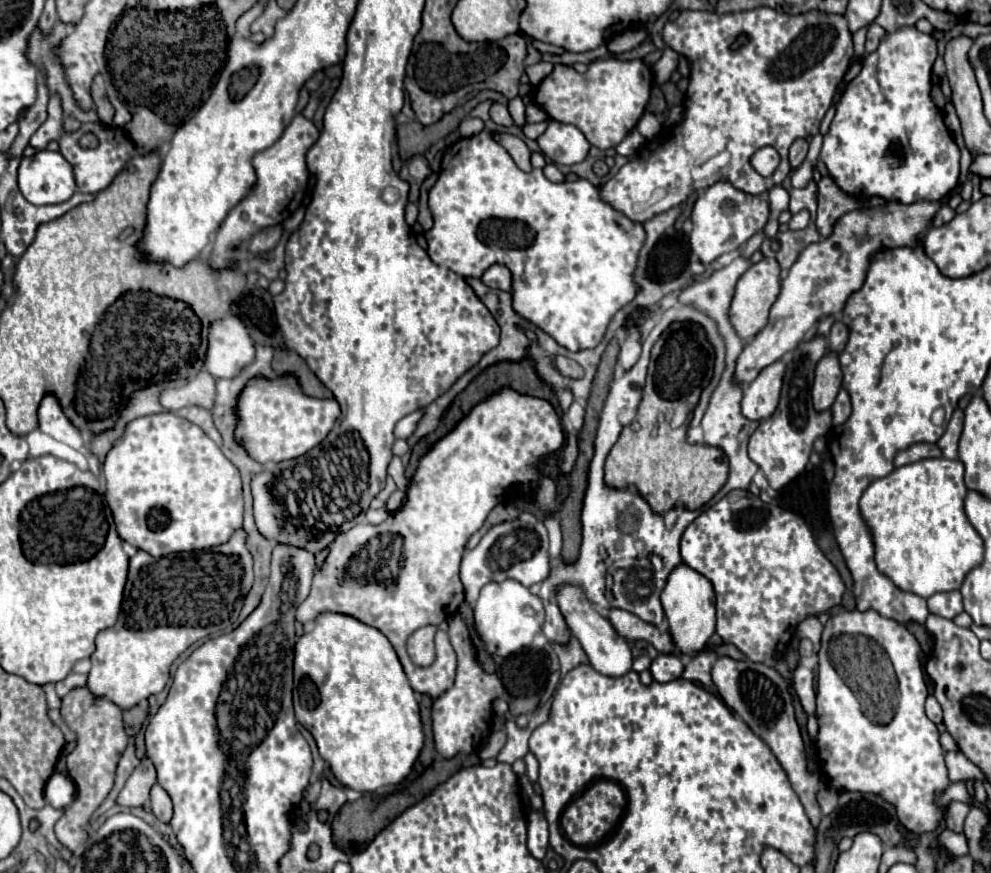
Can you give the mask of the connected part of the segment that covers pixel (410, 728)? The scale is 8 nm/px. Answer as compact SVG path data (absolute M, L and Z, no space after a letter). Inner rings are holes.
M319 613L315 619L315 629L307 631L295 643L295 685L293 685L293 705L297 721L313 735L319 755L331 765L333 775L349 789L355 791L377 791L387 785L399 783L409 775L421 747L423 729L419 717L419 703L415 691L401 669L401 661L389 639L343 613Z

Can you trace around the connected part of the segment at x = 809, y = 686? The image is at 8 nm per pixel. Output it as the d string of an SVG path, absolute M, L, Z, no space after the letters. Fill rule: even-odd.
M797 667L793 673L795 693L805 709L807 715L813 715L816 711L815 675L807 667Z

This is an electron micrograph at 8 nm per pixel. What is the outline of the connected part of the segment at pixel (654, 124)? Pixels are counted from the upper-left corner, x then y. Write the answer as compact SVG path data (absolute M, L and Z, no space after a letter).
M645 113L643 117L641 117L641 121L637 123L637 131L645 137L645 139L653 139L655 135L659 135L659 131L661 131L661 121L655 117L655 115L651 115L651 113Z

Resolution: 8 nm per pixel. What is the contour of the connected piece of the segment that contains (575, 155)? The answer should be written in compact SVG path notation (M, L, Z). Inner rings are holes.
M549 121L545 133L537 139L541 151L561 165L581 163L589 155L589 141L575 125Z

